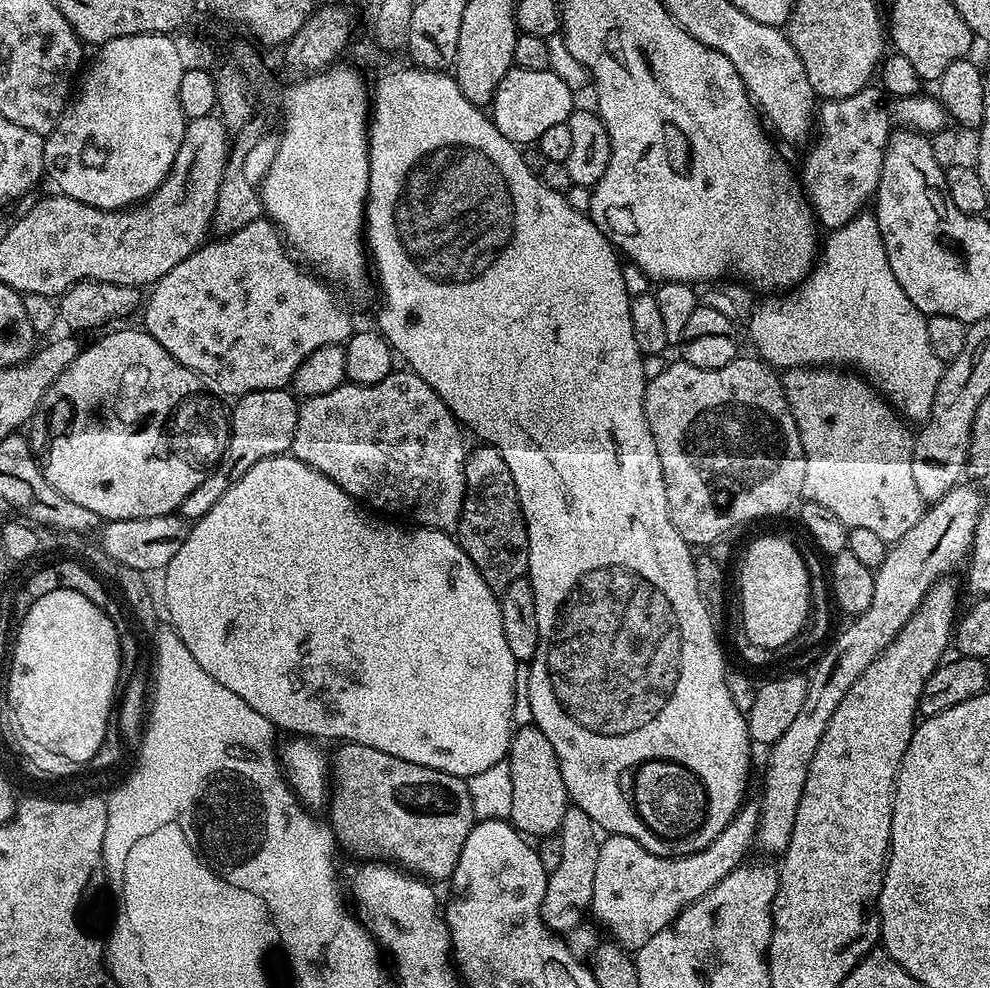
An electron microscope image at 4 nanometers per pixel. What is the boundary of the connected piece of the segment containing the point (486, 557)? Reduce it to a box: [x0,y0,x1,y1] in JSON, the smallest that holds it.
[454,443,528,594]

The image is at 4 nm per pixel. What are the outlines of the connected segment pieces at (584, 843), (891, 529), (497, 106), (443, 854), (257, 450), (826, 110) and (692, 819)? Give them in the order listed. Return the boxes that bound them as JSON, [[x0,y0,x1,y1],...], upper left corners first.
[[540,806,601,934],[780,366,926,544],[490,66,574,146],[330,743,477,881],[178,388,300,522],[802,86,890,230],[616,756,712,844]]

